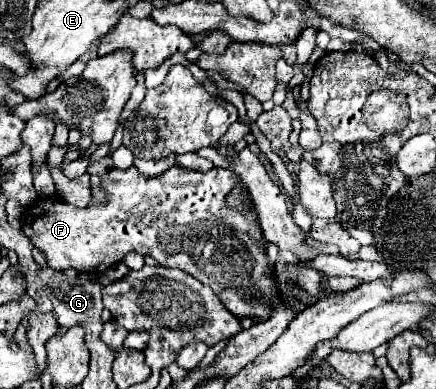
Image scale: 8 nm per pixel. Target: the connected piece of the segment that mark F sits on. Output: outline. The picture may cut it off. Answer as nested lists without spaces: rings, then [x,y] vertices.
[[[135,165],[129,169],[109,169],[105,175],[101,175],[99,181],[99,189],[107,195],[105,203],[91,199],[85,209],[79,209],[61,201],[55,193],[53,197],[45,197],[31,207],[31,213],[25,217],[21,231],[33,243],[33,247],[45,255],[45,261],[51,269],[75,269],[79,273],[103,275],[129,251],[139,251],[141,255],[149,253],[159,261],[159,265],[183,269],[203,285],[209,285],[235,317],[257,317],[259,321],[265,321],[273,311],[271,299],[277,291],[277,279],[273,275],[269,277],[267,273],[271,265],[265,255],[265,241],[257,213],[239,213],[229,209],[225,203],[225,195],[231,191],[237,179],[239,177],[235,177],[231,169],[219,167],[203,173],[175,165],[157,177],[141,175]]]

